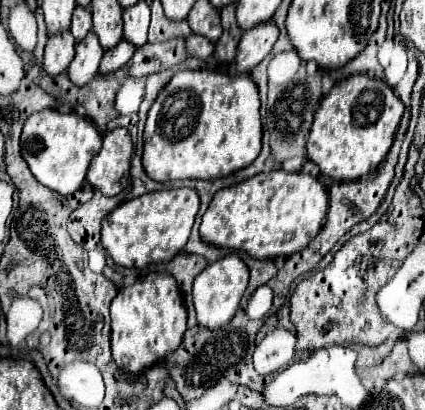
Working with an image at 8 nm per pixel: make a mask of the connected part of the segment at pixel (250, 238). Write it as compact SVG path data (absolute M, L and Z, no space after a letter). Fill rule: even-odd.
M281 168L261 172L237 186L223 188L203 214L199 234L217 248L243 250L251 258L277 258L293 238L315 238L327 214L327 192L311 174L285 172Z

